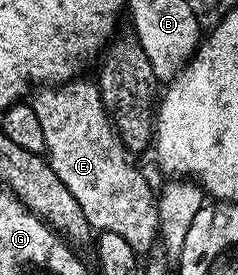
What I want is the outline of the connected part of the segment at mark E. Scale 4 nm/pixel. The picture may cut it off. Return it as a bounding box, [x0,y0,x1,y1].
[30,79,159,254]

